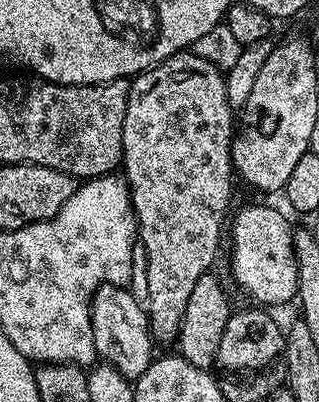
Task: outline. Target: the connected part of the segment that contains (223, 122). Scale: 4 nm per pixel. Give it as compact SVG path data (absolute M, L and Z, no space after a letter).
M190 49L178 51L164 62L133 76L129 85L120 167L130 186L134 215L138 219L137 238L147 255L148 297L144 306L150 316L150 338L158 345L174 345L184 321L184 309L188 309L188 296L196 281L213 268L210 266L218 255L218 246L224 243L224 224L231 210L230 194L236 179L234 162L230 160L230 144L236 134L236 111L228 101L223 68L212 61L204 61L204 57Z

